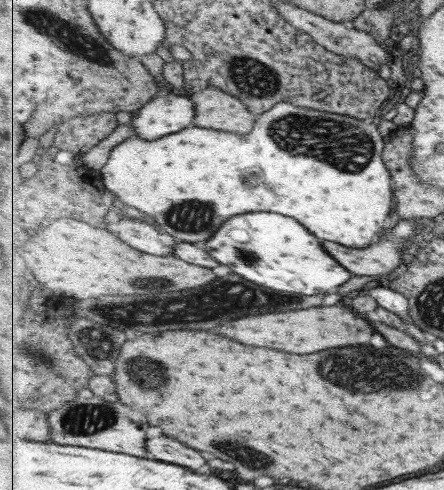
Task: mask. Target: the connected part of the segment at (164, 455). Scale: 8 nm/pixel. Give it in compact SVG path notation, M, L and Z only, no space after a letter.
M166 435L150 439L150 453L154 455L152 459L156 459L156 461L170 461L174 465L190 467L194 471L198 471L200 467L204 467L208 463L208 459L200 451L184 445L178 439L166 437Z

